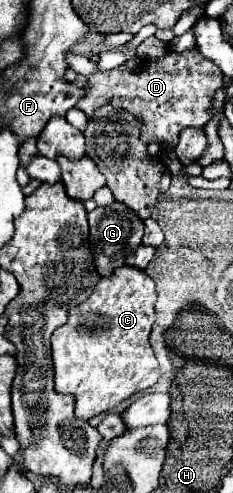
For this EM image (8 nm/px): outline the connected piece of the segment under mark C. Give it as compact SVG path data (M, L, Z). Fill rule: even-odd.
M120 267L112 277L100 279L92 295L72 307L68 321L58 327L50 337L52 363L54 363L54 387L56 391L68 391L76 397L76 417L92 419L114 409L136 391L152 387L160 377L160 367L154 351L148 343L156 303L154 281L138 267ZM86 321L94 321L92 331L84 327Z

